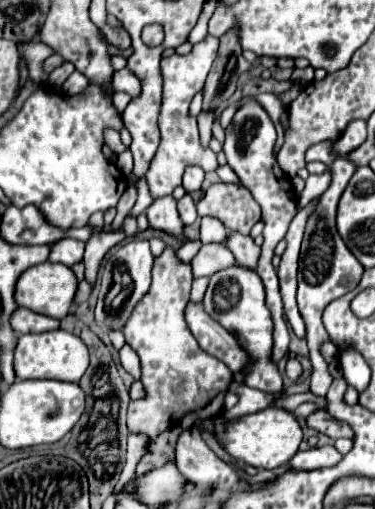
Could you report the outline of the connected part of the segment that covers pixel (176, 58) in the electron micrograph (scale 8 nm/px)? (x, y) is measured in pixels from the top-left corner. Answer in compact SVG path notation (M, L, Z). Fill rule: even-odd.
M207 36L199 44L193 46L193 50L187 56L173 54L169 58L161 60L161 76L163 76L163 96L161 96L161 110L159 110L159 130L161 130L161 144L151 160L151 166L145 174L147 186L151 192L151 198L163 198L169 196L177 186L181 186L181 176L187 166L203 166L205 172L217 170L217 156L213 150L203 148L199 142L199 130L197 130L197 118L189 116L189 104L197 92L201 92L205 78L211 70L211 64L217 56L219 38Z

